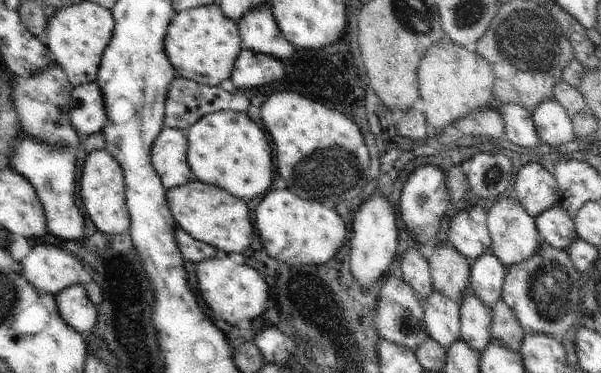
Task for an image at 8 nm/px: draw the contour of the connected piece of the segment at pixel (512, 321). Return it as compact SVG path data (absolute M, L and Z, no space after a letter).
M501 296L493 305L492 311L492 337L501 345L519 352L525 333L513 308Z

